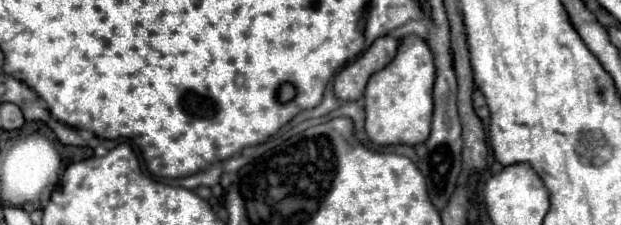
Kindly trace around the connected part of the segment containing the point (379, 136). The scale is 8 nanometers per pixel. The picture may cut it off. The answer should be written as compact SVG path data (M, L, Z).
M418 36L402 38L396 58L376 72L364 90L364 130L376 146L408 144L416 146L428 140L432 124L432 86L434 62L428 44Z

